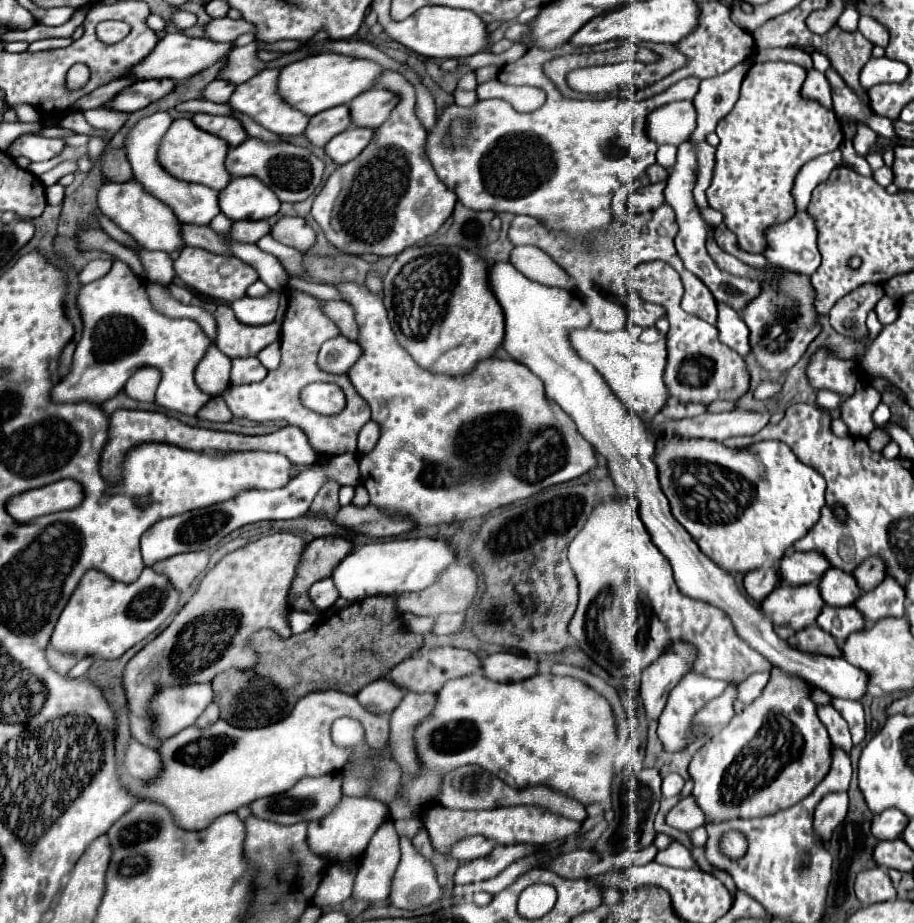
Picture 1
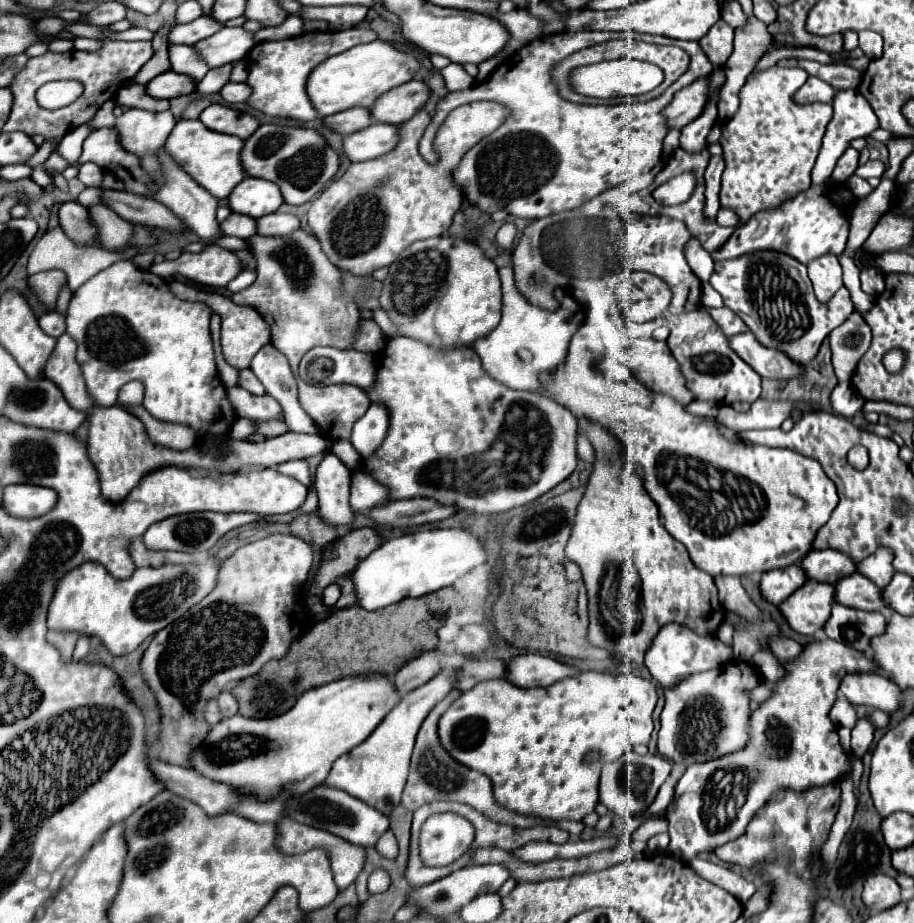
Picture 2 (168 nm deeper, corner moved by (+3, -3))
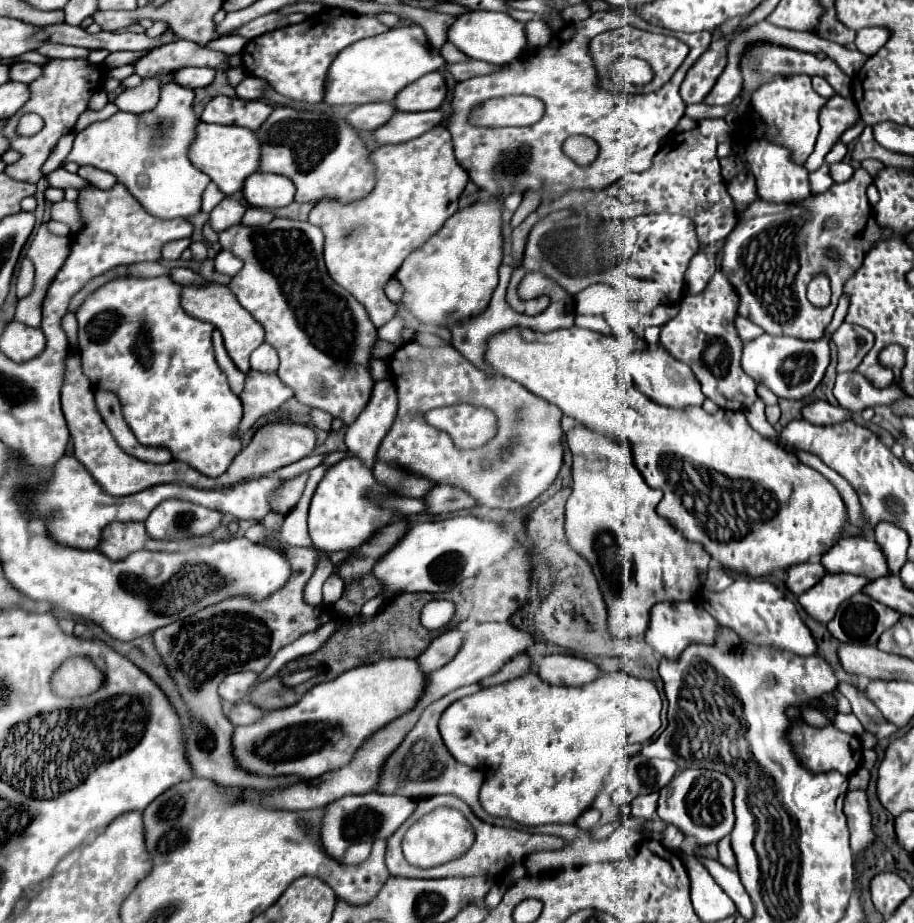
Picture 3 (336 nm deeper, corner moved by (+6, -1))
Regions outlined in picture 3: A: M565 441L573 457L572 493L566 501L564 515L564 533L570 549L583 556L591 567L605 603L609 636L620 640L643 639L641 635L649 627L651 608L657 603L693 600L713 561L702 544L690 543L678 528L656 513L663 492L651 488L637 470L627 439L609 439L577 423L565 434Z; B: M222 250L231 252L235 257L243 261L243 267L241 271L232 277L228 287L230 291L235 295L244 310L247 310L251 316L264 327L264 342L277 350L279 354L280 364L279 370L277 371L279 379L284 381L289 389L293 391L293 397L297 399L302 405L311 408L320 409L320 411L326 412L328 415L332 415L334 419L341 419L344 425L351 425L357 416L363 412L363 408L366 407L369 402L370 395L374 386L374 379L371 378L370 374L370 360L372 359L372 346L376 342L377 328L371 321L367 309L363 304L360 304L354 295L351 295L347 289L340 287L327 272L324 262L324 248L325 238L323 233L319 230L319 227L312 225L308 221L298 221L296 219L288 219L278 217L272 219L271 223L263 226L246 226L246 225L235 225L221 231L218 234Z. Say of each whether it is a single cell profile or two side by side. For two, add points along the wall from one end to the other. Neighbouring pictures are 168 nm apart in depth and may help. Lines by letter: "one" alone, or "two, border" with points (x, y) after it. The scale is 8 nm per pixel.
A: one
B: one

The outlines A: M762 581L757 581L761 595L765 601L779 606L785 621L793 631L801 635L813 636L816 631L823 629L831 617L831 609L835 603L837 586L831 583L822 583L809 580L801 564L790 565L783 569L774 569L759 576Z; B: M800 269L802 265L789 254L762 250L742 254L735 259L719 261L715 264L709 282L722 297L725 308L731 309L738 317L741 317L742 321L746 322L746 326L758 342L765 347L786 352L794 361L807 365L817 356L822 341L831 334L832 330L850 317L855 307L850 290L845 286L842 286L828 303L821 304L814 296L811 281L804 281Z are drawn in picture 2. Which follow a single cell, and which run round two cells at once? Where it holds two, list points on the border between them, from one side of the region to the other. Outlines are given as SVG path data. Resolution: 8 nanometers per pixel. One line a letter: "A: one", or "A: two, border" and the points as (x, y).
A: two, border (808, 581), (794, 590), (778, 605)
B: one

